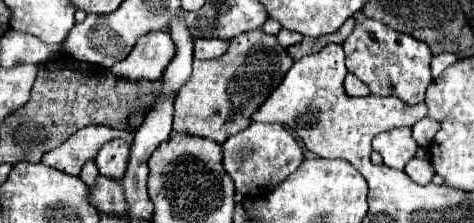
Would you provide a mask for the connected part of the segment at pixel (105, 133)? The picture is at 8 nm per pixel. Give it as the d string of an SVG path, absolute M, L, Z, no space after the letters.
M86 126L78 130L74 136L70 136L70 140L60 144L58 148L46 152L42 162L64 174L78 176L82 166L88 160L94 160L98 156L98 150L114 138L122 138L128 144L132 144L134 140L132 132L128 130L114 130L108 126Z

